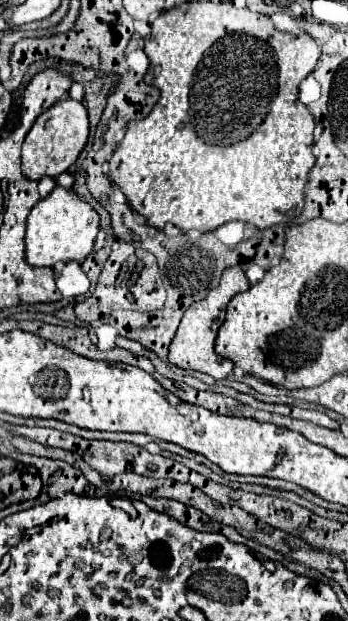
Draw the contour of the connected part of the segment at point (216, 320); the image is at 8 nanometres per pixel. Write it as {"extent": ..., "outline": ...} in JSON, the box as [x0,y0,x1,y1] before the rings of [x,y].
{"extent":[169,267,249,379],"outline":[[[229,267],[227,271],[223,271],[223,277],[221,277],[219,287],[211,289],[205,299],[195,301],[185,311],[185,315],[181,319],[181,325],[179,325],[173,341],[171,341],[171,347],[169,347],[169,361],[173,365],[181,367],[181,369],[193,369],[193,371],[207,373],[207,375],[211,375],[215,379],[225,379],[233,371],[233,363],[229,359],[223,359],[221,355],[217,355],[215,349],[213,349],[213,343],[215,343],[215,337],[217,337],[219,327],[225,321],[227,303],[231,301],[233,295],[243,293],[247,289],[249,289],[249,281],[247,281],[245,273],[241,271],[241,267]]]}

